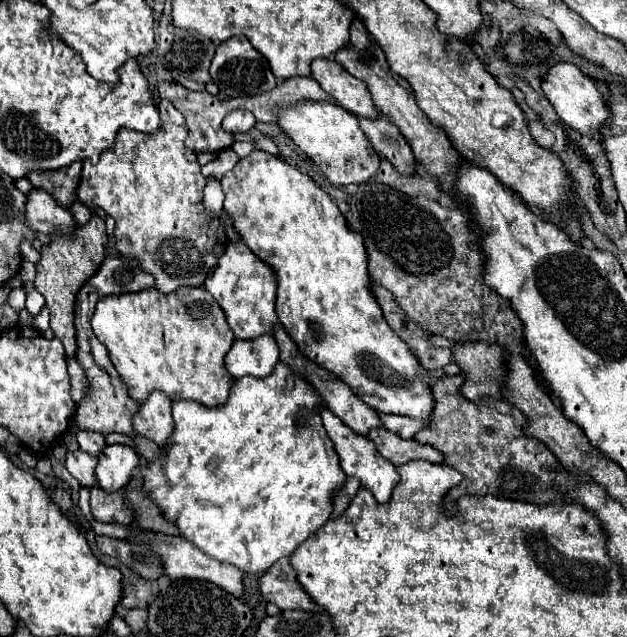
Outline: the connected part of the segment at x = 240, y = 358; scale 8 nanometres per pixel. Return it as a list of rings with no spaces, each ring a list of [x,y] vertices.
[[[272,334],[254,340],[236,340],[226,356],[226,368],[234,378],[268,376],[278,362],[278,344]]]

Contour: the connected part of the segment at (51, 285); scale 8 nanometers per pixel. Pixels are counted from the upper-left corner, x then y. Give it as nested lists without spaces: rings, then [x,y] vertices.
[[[92,216],[86,226],[78,226],[74,236],[58,236],[52,234],[50,246],[42,246],[42,258],[36,264],[36,288],[44,294],[46,306],[50,310],[50,328],[54,330],[56,338],[62,340],[66,348],[68,358],[76,358],[76,328],[74,328],[74,300],[78,294],[78,288],[94,276],[94,272],[100,268],[102,260],[106,258],[106,226],[104,220],[98,216]]]

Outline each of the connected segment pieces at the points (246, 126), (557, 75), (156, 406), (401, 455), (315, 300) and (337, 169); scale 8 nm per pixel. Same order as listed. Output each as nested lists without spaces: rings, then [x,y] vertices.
[[[232,110],[224,122],[222,122],[222,128],[228,132],[228,134],[246,134],[254,128],[256,124],[256,118],[252,116],[252,112],[248,110]]]
[[[558,62],[554,64],[546,76],[542,78],[542,90],[546,94],[546,98],[550,100],[550,104],[554,106],[554,110],[558,112],[558,116],[572,126],[574,130],[578,130],[580,134],[588,134],[588,136],[600,136],[600,128],[604,126],[606,118],[610,116],[604,98],[596,86],[596,82],[588,76],[584,76],[580,72],[580,68],[576,64],[570,62]]]
[[[152,392],[134,416],[134,430],[164,448],[174,432],[172,400],[164,392]]]
[[[378,428],[378,430],[370,430],[368,438],[376,444],[376,450],[390,460],[394,466],[400,464],[408,464],[412,460],[426,460],[432,464],[442,464],[444,456],[442,452],[438,452],[432,446],[420,444],[416,440],[404,440],[394,432],[388,432],[386,428]]]
[[[254,150],[250,156],[242,158],[220,184],[226,194],[224,210],[232,216],[242,240],[260,260],[276,270],[276,314],[290,338],[298,344],[300,352],[322,368],[334,372],[374,410],[384,414],[404,414],[428,422],[434,410],[430,384],[422,380],[422,366],[408,344],[404,344],[404,340],[384,320],[378,300],[374,300],[374,294],[370,292],[372,282],[368,276],[368,254],[362,236],[348,226],[332,198],[296,166],[264,150]]]
[[[306,100],[294,106],[280,106],[278,126],[322,170],[322,174],[332,184],[362,184],[370,180],[380,166],[380,156],[374,152],[372,144],[360,130],[358,118],[338,104]]]

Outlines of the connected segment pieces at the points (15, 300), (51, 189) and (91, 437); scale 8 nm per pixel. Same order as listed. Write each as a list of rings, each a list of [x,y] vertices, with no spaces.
[[[18,288],[18,290],[12,290],[12,292],[10,292],[8,304],[10,304],[16,312],[24,310],[24,302],[26,302],[26,290],[24,290],[24,288]]]
[[[74,162],[54,172],[32,172],[28,180],[36,188],[48,192],[60,206],[70,208],[76,202],[76,188],[80,184],[80,172],[82,172],[82,162]]]
[[[76,422],[72,424],[70,432],[76,434],[80,450],[84,450],[84,452],[88,452],[92,456],[98,456],[102,452],[102,448],[106,448],[106,442],[104,442],[102,434],[96,434],[96,432],[90,432],[90,430],[78,430]]]

